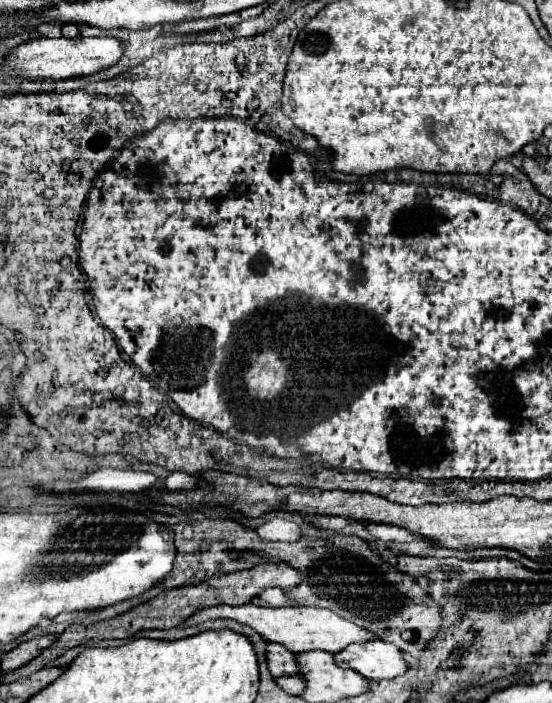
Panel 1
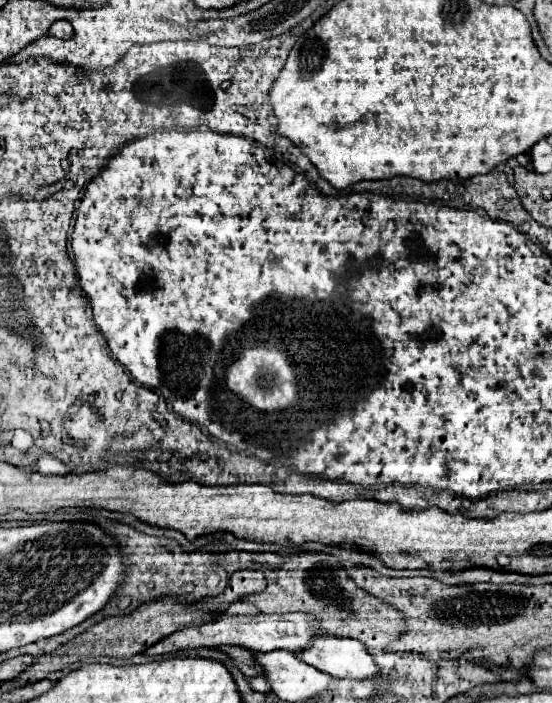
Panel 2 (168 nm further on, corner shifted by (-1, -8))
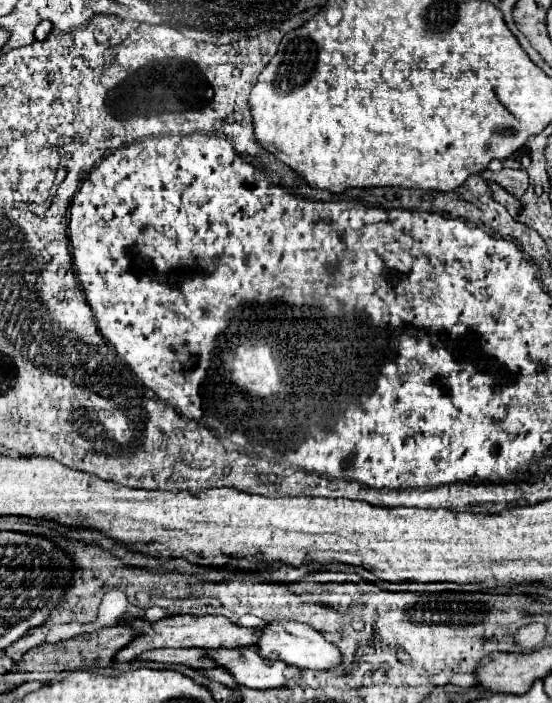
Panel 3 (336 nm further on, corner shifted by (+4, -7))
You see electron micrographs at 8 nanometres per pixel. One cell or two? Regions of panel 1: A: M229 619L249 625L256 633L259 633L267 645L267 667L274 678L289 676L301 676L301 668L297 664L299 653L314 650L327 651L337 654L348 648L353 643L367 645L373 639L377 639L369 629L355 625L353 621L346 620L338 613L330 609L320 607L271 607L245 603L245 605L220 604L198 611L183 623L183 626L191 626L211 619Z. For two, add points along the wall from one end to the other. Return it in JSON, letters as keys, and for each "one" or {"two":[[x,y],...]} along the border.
{"A":{"two":[[268,642],[277,642],[297,654]]}}

